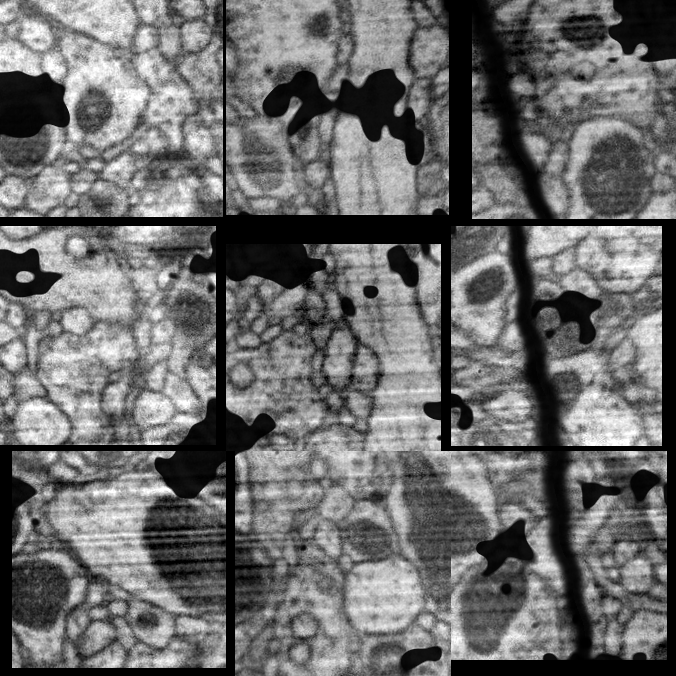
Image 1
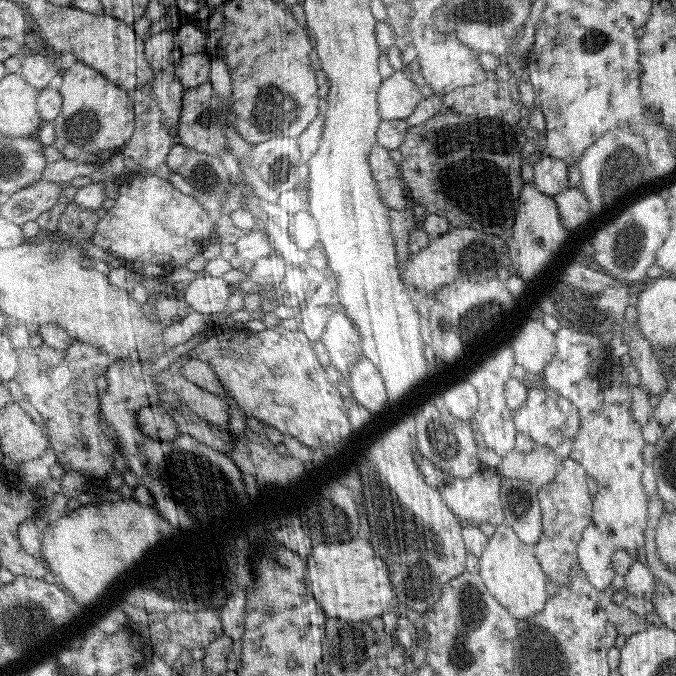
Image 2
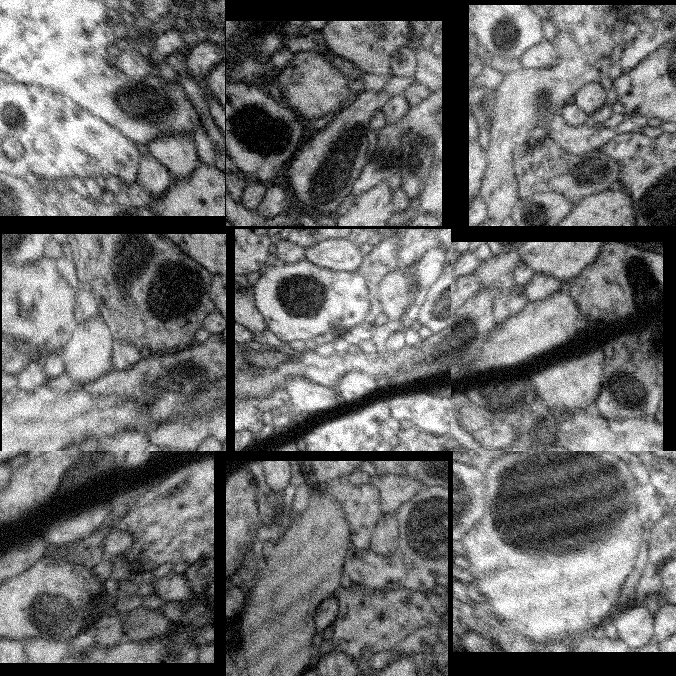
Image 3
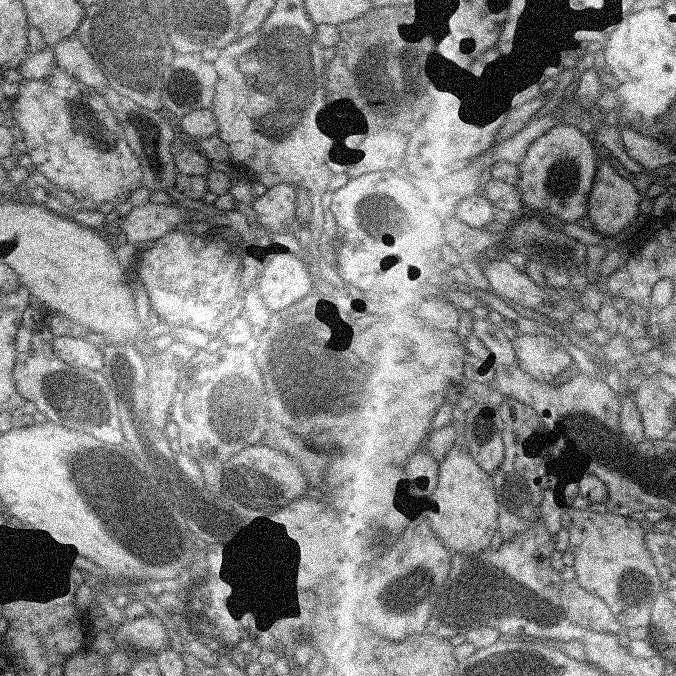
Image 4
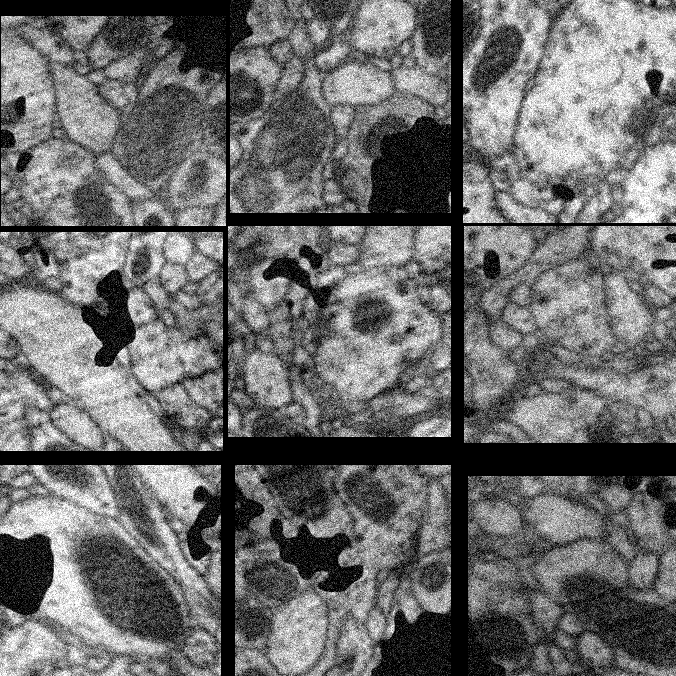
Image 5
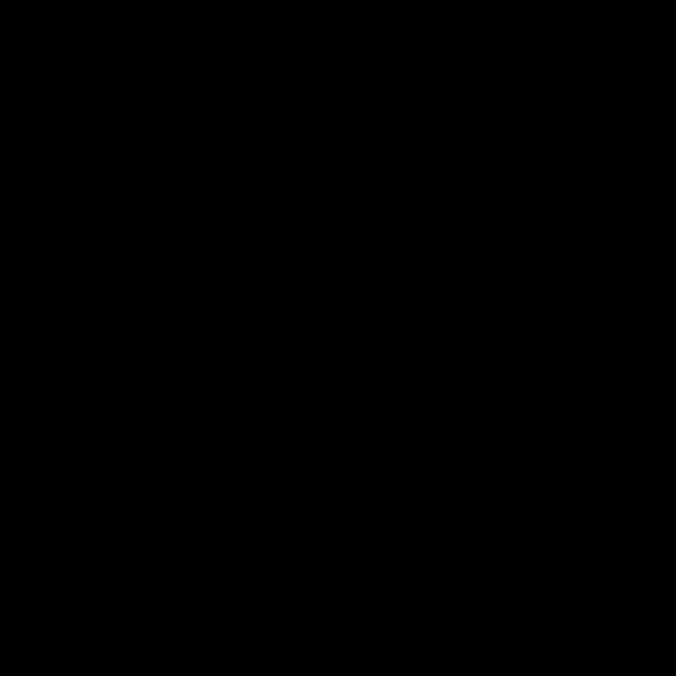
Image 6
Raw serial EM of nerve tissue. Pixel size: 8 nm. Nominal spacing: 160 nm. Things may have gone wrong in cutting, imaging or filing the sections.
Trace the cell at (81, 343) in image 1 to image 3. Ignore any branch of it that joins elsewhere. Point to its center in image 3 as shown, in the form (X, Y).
(364, 619)

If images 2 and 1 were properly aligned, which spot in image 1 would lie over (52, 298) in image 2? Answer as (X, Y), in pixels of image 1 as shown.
(74, 292)

